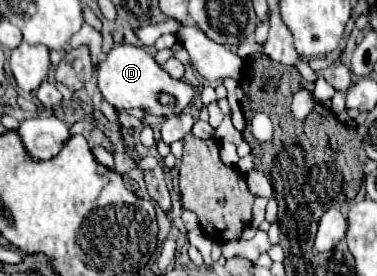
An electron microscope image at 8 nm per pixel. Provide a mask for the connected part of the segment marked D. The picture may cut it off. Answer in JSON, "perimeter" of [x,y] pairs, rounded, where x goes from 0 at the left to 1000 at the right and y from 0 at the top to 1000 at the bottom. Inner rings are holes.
{"perimeter":[[[313,163],[281,199],[281,214],[260,243],[260,315],[276,359],[308,395],[334,395],[334,402],[377,395],[382,409],[419,424],[451,424],[483,409],[515,351],[515,322],[504,301],[456,286],[408,221],[403,199],[355,163]]]}

